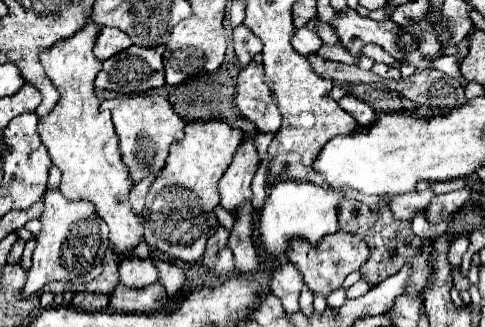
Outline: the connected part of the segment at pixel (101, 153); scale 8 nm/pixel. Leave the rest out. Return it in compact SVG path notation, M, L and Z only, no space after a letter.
M91 20L75 36L57 42L47 52L41 52L41 64L61 94L53 112L39 120L39 136L47 146L53 164L63 172L61 194L75 202L87 200L109 226L109 244L119 256L131 256L143 236L143 220L131 210L129 192L133 180L121 160L119 140L111 122L111 112L99 110L93 80L101 72L101 62L93 56L93 44L101 26Z

